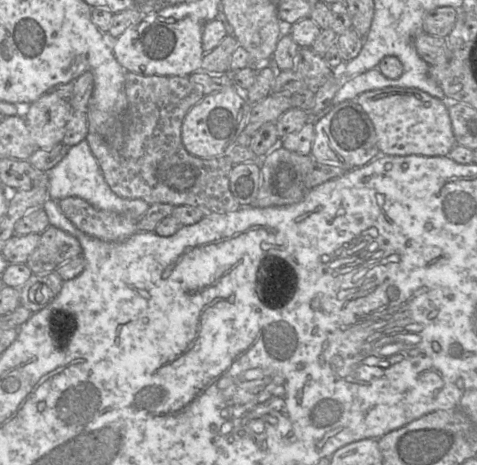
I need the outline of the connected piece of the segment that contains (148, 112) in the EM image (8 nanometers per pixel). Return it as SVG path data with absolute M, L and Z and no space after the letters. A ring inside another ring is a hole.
M133 72L125 73L125 93L127 97L127 108L122 116L116 115L113 111L100 111L99 109L91 105L91 97L88 108L88 134L86 140L91 148L91 151L98 161L102 174L112 189L120 197L129 199L142 199L148 204L156 203L169 203L173 206L177 205L190 205L202 210L204 214L211 213L229 213L241 208L230 190L230 171L233 167L233 163L226 155L220 155L212 158L201 158L190 154L184 147L181 137L182 123L188 113L188 111L197 103L199 103L204 94L200 90L200 86L194 83L189 76L159 76L159 75L139 75Z

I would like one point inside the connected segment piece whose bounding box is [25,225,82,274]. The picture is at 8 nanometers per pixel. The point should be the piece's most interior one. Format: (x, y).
(56, 246)

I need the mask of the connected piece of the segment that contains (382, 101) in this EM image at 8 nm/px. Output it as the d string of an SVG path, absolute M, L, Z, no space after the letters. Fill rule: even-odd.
M387 87L366 91L356 98L356 102L373 123L380 155L448 156L456 145L448 102L418 88Z

